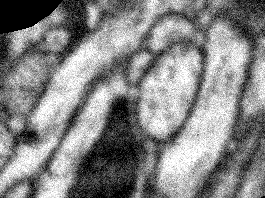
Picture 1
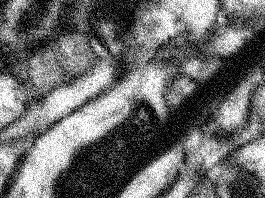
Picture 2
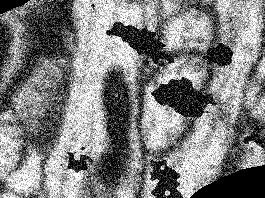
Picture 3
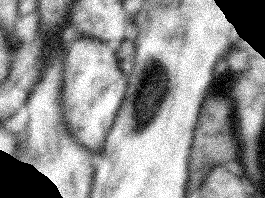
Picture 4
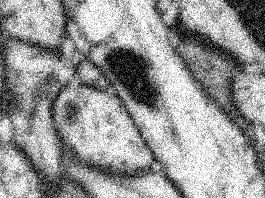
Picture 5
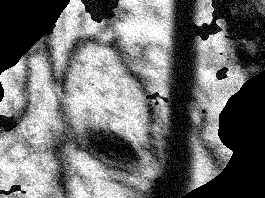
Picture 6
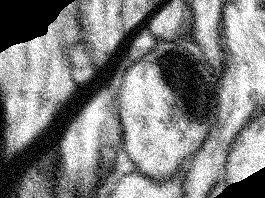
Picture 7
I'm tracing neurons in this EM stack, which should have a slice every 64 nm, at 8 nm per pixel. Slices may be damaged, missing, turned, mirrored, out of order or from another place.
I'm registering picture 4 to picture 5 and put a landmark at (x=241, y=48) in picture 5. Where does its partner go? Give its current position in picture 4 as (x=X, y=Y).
(x=242, y=148)

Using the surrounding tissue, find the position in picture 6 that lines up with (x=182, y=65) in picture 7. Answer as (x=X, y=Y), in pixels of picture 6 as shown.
(x=111, y=150)

